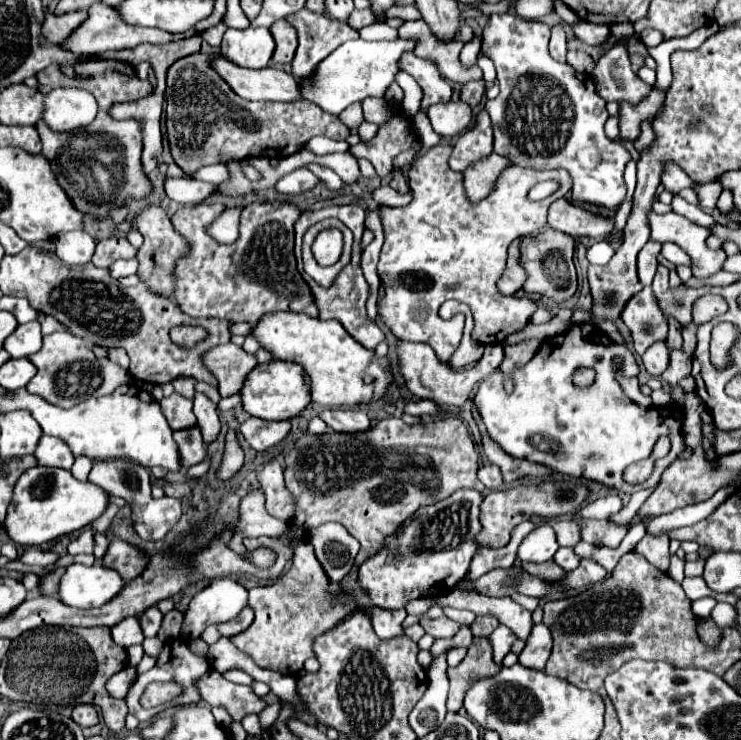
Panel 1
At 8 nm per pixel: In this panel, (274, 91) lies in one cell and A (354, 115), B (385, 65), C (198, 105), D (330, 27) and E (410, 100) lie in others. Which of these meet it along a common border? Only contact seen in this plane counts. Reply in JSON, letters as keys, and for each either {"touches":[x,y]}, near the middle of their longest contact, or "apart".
{"A":"apart","B":{"touches":[301,90]},"C":{"touches":[241,96]},"D":{"touches":[295,77]},"E":"apart"}

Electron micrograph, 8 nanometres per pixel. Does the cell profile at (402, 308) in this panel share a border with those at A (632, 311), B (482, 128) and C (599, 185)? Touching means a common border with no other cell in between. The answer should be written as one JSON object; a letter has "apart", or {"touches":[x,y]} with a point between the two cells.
{"A":"apart","B":{"touches":[448,160]},"C":{"touches":[549,169]}}

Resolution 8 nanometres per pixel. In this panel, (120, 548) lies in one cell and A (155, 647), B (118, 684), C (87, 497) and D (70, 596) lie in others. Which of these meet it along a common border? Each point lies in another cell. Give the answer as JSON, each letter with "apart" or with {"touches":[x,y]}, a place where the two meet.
{"A":"apart","B":"apart","C":"apart","D":{"touches":[114,570]}}

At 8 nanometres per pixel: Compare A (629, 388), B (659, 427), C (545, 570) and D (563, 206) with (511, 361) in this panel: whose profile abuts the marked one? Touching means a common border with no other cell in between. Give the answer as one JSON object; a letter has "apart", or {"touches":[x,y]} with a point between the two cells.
{"A":"apart","B":{"touches":[528,360]},"C":"apart","D":"apart"}

